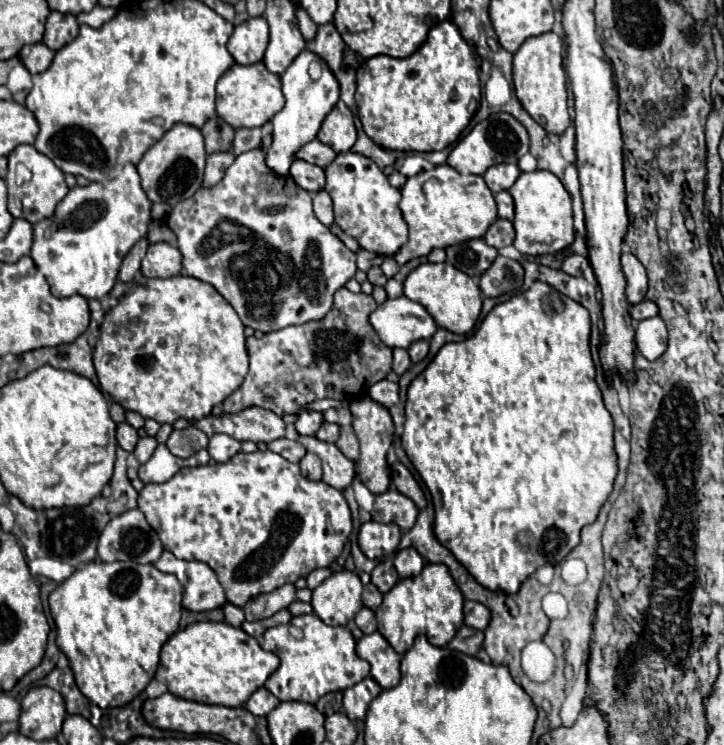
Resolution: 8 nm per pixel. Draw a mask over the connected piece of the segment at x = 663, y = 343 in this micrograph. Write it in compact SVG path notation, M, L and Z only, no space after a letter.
M660 316L646 318L636 328L636 346L646 360L656 360L664 354L668 346L666 324Z

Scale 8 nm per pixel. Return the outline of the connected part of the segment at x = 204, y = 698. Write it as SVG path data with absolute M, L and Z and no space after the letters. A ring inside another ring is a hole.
M196 622L172 634L162 646L156 680L166 682L168 690L184 700L242 706L256 688L264 686L278 664L278 656L262 650L256 638L242 628L234 628L226 622Z

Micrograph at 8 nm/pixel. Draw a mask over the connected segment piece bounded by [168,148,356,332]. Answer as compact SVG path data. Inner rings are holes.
M260 148L236 156L218 184L202 186L192 198L176 204L168 216L168 224L178 236L184 272L212 284L238 312L242 324L254 330L274 332L292 324L324 318L332 308L332 294L356 272L356 254L318 222L312 212L310 194L290 176L276 176L264 164L264 152Z

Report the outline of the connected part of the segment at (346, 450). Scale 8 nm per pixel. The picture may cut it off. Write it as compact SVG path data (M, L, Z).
M342 430L340 432L340 438L336 440L336 446L342 450L342 454L350 460L358 460L358 438L354 434L354 430Z

